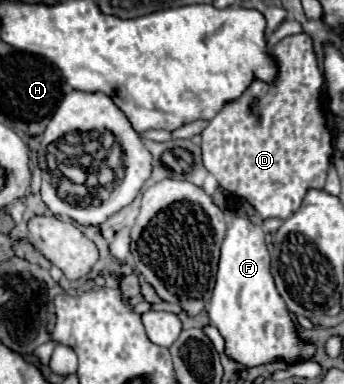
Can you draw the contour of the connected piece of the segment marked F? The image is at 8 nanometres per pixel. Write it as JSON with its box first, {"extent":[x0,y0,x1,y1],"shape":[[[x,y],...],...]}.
{"extent":[208,216,316,366],"shape":[[[234,216],[226,230],[208,316],[210,324],[216,326],[226,340],[226,354],[242,366],[268,364],[278,358],[296,362],[298,358],[310,358],[316,350],[312,344],[298,340],[294,322],[270,274],[270,254],[264,244],[264,232],[246,216]]]}

